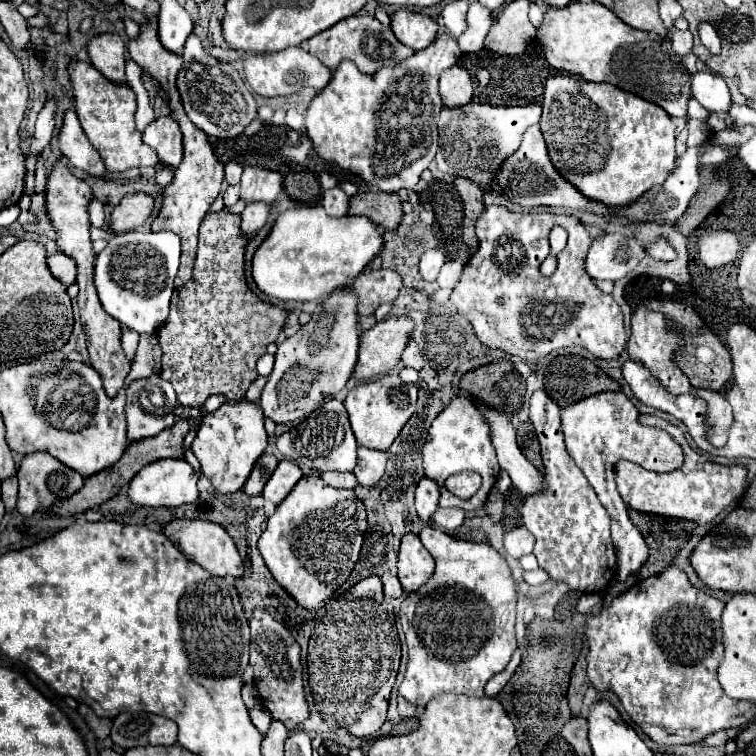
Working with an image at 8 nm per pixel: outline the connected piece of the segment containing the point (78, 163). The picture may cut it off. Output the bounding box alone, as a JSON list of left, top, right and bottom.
[59,109,107,177]

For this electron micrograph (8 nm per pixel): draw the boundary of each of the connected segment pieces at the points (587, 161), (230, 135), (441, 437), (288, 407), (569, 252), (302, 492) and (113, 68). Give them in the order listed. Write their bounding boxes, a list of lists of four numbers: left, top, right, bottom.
[[541,75,675,207],[177,33,257,139],[423,395,499,511],[261,287,359,423],[451,205,628,363],[259,473,367,611],[89,33,125,85]]

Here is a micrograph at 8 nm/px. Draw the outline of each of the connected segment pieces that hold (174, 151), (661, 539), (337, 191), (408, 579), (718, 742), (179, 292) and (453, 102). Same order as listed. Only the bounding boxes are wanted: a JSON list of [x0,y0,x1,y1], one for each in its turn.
[[143,117,183,167],[629,511,697,577],[321,187,349,217],[397,533,435,593],[699,731,729,747],[157,209,287,409],[439,65,473,107]]

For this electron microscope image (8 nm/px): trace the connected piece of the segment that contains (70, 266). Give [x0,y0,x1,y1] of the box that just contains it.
[47,253,77,285]

